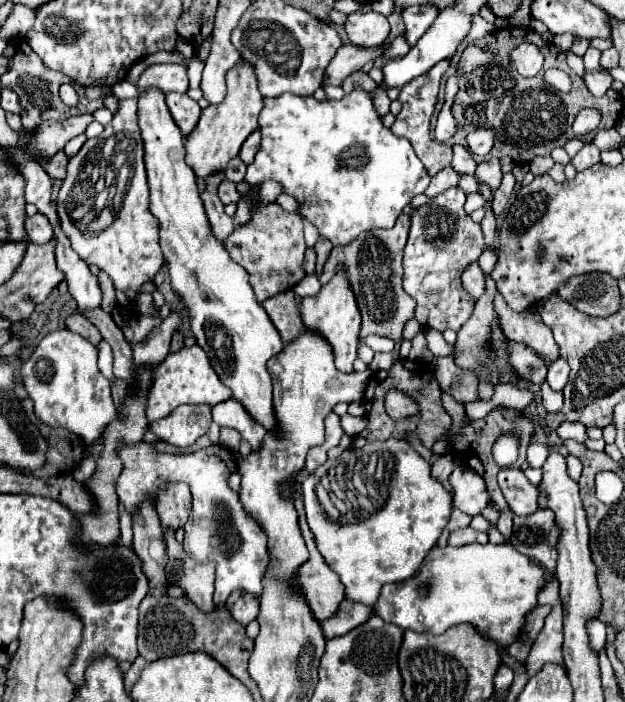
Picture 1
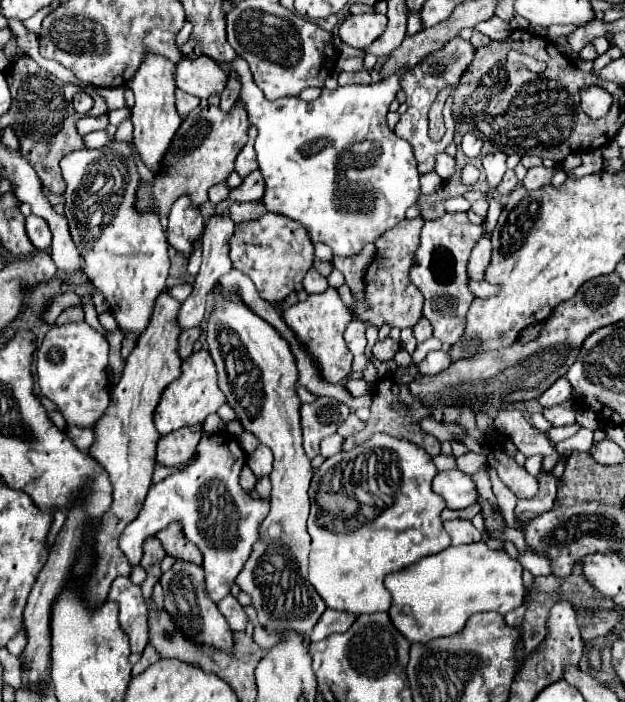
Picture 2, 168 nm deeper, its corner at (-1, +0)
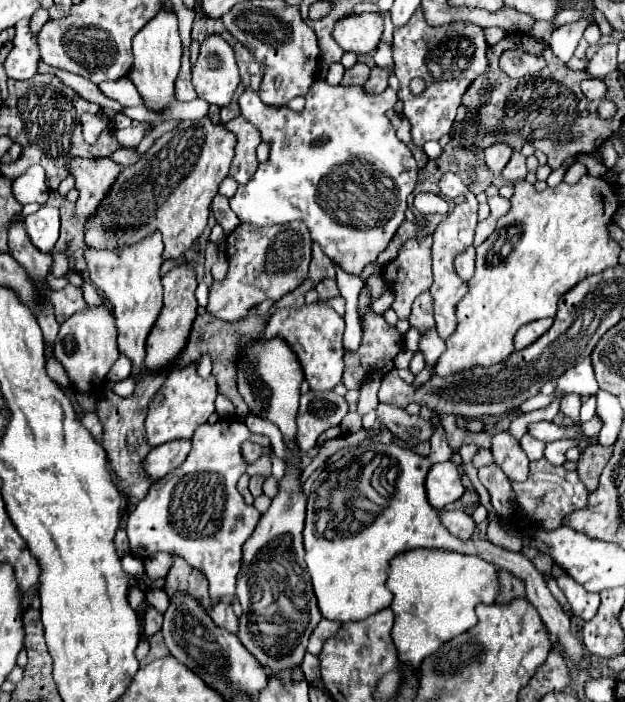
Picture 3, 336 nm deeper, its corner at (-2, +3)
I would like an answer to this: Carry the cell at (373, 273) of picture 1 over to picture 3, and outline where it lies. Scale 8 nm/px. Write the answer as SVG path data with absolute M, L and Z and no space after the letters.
M431 236L407 240L399 256L383 268L383 276L395 294L393 310L401 320L411 314L413 300L431 288L431 242Z

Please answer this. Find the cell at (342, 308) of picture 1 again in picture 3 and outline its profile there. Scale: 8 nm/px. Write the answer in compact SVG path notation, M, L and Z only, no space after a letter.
M321 302L315 304L305 304L301 308L285 308L277 310L265 328L263 338L283 338L287 346L295 352L303 376L309 382L311 390L333 390L343 376L343 330L345 322L343 318L331 310L329 306L323 306Z

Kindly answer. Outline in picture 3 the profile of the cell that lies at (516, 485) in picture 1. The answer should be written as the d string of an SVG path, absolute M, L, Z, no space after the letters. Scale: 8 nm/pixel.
M499 432L493 436L491 452L495 464L503 468L509 480L517 480L517 482L527 480L527 472L529 472L527 454L523 452L519 440L515 440L509 432Z

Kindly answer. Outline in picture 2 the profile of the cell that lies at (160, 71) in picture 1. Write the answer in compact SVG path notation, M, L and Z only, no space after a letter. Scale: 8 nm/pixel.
M182 57L182 61L176 65L174 75L178 89L200 99L206 99L214 93L222 93L228 79L228 75L210 57Z

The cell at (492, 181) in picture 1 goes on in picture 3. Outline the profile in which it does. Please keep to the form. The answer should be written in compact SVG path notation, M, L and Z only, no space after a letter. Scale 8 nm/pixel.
M497 142L485 150L485 160L487 160L487 166L491 168L493 174L499 174L505 168L505 164L511 158L511 152L513 150L505 142Z

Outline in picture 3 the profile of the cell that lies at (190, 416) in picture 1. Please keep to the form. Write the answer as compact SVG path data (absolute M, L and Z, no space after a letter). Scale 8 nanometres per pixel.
M191 440L167 442L163 446L151 448L151 452L147 454L147 458L141 462L141 468L145 470L145 474L153 482L157 482L165 474L169 474L171 470L175 470L177 466L181 466L183 460L187 458L189 450L191 450Z

